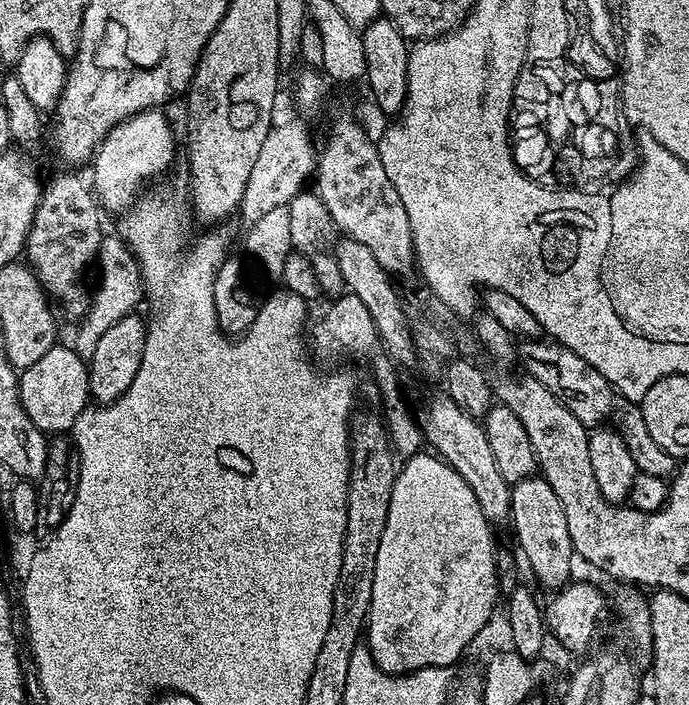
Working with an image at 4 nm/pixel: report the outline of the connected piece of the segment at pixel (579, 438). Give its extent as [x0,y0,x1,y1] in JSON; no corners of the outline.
[494,374,648,582]

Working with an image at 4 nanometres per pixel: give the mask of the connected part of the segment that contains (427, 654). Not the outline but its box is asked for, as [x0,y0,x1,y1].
[366,450,502,674]

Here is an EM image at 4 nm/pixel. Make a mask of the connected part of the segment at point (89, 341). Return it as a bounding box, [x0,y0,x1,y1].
[72,235,142,362]

